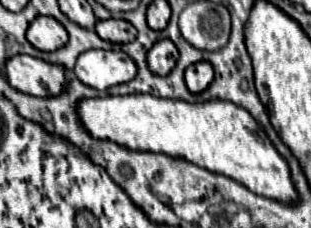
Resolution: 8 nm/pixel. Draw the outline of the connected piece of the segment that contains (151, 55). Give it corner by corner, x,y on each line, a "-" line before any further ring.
159,40
147,52
147,66
155,76
167,76
173,70
177,58
179,58
179,52
175,44
171,40

